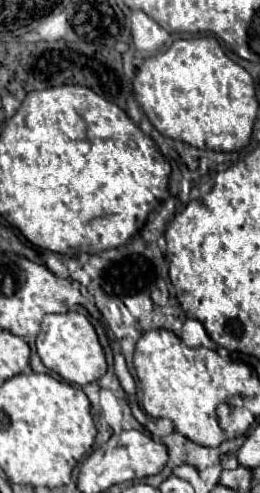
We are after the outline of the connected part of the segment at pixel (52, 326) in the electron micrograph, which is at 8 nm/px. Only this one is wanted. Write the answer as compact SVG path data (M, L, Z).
M79 312L47 314L41 324L41 334L37 336L37 354L51 372L59 374L69 384L83 386L89 382L97 382L107 370L103 348L99 344L95 328L91 326L89 318Z

